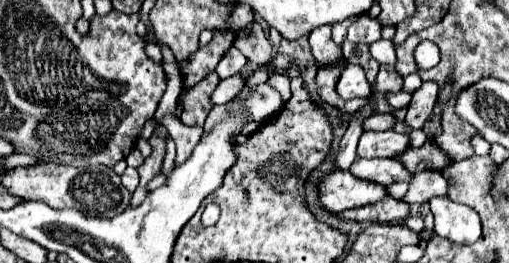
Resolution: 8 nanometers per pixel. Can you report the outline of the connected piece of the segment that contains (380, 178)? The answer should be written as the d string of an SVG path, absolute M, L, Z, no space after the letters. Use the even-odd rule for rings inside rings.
M356 159L350 171L360 179L374 181L380 185L392 185L398 181L410 183L410 179L414 177L398 159Z

